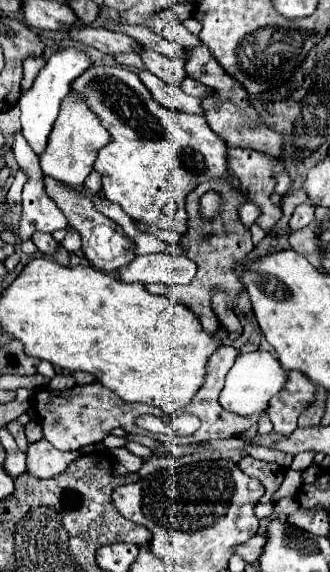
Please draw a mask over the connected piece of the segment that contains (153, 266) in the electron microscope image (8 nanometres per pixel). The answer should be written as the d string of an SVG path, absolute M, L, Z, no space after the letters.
M146 254L136 256L134 262L120 268L120 278L124 282L160 282L166 286L190 284L196 274L196 264L186 256L172 254Z

